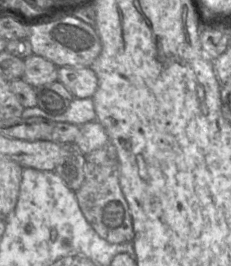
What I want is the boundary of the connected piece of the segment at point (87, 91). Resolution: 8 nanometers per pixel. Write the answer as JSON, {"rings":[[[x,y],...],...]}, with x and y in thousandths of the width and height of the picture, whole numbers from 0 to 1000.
{"rings":[[[255,252],[247,301],[329,368],[394,368],[424,327],[424,293],[390,252]]]}

